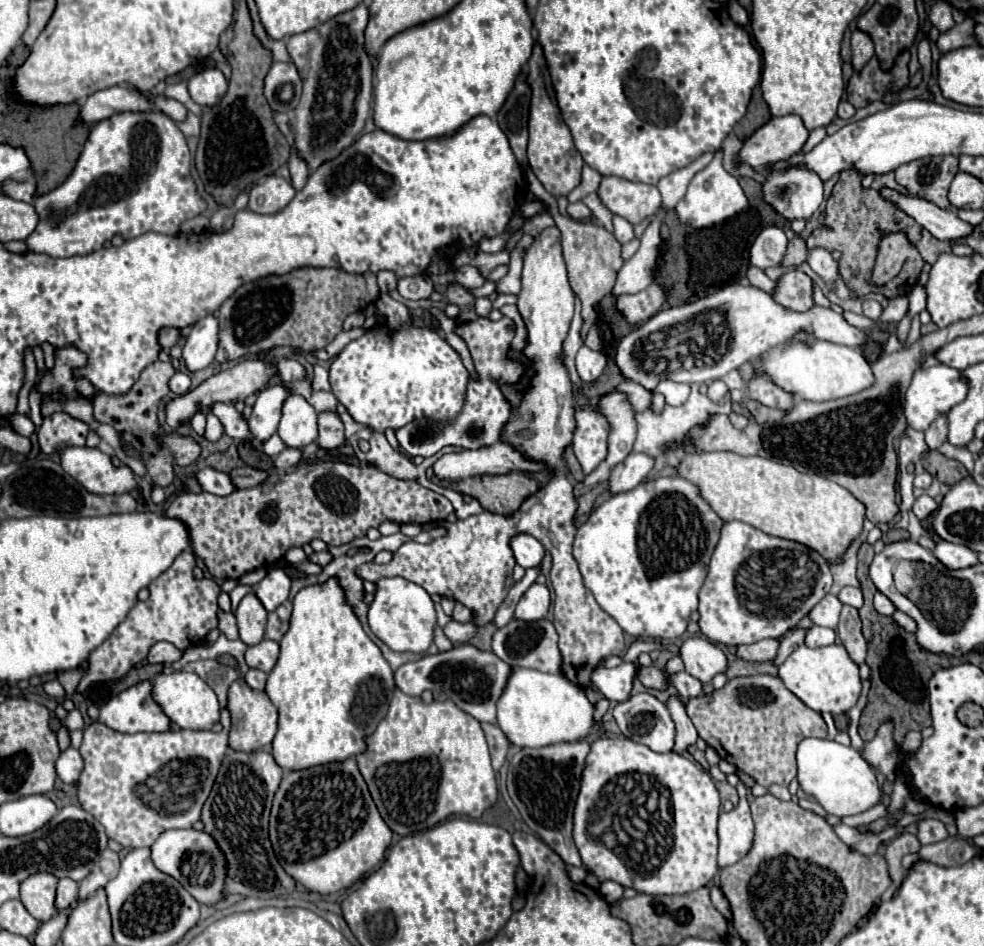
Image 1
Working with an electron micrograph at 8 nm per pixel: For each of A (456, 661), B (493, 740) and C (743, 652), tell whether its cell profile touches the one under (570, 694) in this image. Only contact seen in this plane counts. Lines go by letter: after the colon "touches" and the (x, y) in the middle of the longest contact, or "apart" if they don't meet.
A: touches (500, 695)
B: touches (504, 735)
C: apart

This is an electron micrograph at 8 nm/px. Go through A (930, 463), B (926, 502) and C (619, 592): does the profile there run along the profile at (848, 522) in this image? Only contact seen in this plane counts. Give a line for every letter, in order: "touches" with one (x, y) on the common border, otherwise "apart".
A: apart
B: apart
C: touches (702, 497)

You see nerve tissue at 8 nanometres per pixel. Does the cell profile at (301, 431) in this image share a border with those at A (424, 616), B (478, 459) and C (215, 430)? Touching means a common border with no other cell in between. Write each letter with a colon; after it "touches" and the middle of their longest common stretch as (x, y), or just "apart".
A: apart
B: apart
C: apart

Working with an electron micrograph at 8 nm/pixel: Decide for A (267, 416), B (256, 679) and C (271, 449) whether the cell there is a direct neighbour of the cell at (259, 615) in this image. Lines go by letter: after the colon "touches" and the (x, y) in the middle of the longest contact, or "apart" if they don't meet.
A: apart
B: apart
C: apart

